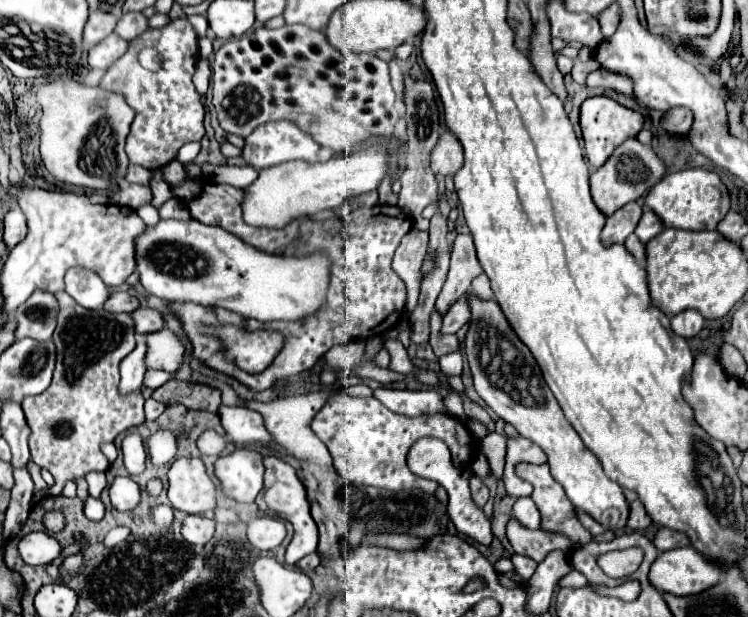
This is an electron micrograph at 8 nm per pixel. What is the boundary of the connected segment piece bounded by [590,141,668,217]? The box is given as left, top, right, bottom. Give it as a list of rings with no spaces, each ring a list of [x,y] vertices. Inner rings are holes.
[[[626,141],[612,153],[612,157],[596,173],[590,175],[590,187],[594,189],[594,203],[608,217],[616,209],[624,207],[626,203],[640,199],[666,173],[668,173],[668,167],[664,165],[664,161],[656,157],[652,147],[642,145],[638,141]]]

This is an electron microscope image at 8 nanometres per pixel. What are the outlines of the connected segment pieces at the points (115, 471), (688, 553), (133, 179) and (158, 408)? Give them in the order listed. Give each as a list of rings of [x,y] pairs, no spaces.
[[[120,451],[120,457],[118,457],[118,459],[110,465],[110,469],[108,469],[108,483],[112,483],[114,477],[118,477],[118,475],[130,477],[130,473],[126,471],[126,467],[124,467],[124,463],[122,463],[122,451]]]
[[[682,547],[682,549],[674,549],[674,551],[668,551],[668,553],[660,553],[658,559],[652,563],[652,569],[650,569],[650,585],[654,589],[660,589],[660,593],[670,593],[670,595],[698,595],[710,587],[714,587],[720,579],[722,579],[722,569],[708,561],[702,553],[698,553],[694,547]]]
[[[130,165],[130,167],[128,167],[126,181],[130,181],[130,183],[140,183],[140,185],[148,185],[148,183],[150,183],[150,177],[152,177],[152,171],[148,171],[148,169],[144,169],[144,167],[138,167],[138,165]]]
[[[150,397],[150,399],[146,399],[144,411],[146,411],[146,419],[148,419],[148,421],[158,419],[158,417],[162,415],[162,411],[164,411],[164,409],[166,409],[166,405],[164,405],[164,403],[158,403],[158,401],[154,401],[152,397]]]

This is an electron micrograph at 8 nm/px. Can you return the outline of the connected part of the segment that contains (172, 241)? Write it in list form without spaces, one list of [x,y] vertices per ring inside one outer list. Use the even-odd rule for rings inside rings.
[[[196,219],[160,221],[156,227],[148,227],[144,235],[136,239],[136,269],[140,271],[140,283],[144,289],[166,301],[192,301],[204,307],[222,307],[242,315],[244,319],[268,321],[300,321],[320,311],[326,303],[326,291],[330,283],[332,261],[326,253],[312,253],[304,257],[280,257],[264,253],[252,245],[240,241],[240,237],[220,227],[204,225]]]

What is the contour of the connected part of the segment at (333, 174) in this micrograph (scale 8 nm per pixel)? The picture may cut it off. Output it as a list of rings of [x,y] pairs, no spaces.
[[[378,145],[372,149],[362,149],[352,155],[334,155],[326,163],[306,163],[290,161],[260,169],[252,185],[244,189],[242,217],[248,225],[282,229],[290,221],[300,217],[310,217],[324,209],[334,209],[346,199],[378,189],[380,181],[388,173],[388,151]]]

